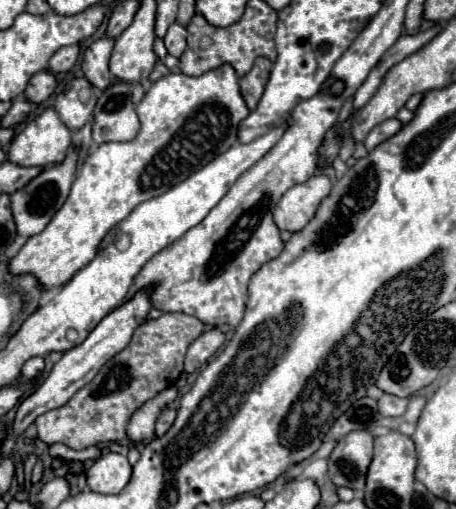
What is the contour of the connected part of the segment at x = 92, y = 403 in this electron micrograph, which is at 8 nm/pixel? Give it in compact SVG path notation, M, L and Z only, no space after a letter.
M169 312L157 320L147 320L135 330L131 344L115 354L91 384L81 388L65 406L49 410L35 420L37 436L45 444L63 442L73 450L83 450L95 444L119 442L127 438L127 422L131 414L161 390L173 386L183 372L183 358L189 344L205 330L195 316Z

